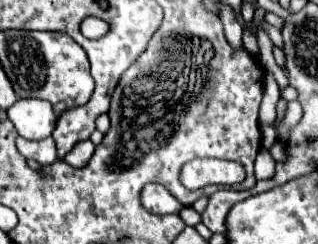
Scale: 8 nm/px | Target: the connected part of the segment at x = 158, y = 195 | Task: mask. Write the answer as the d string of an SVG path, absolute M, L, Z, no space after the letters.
M150 183L142 189L142 205L150 211L150 213L158 213L158 215L166 215L166 213L178 213L180 211L180 203L168 193L168 189L164 189L158 183Z

